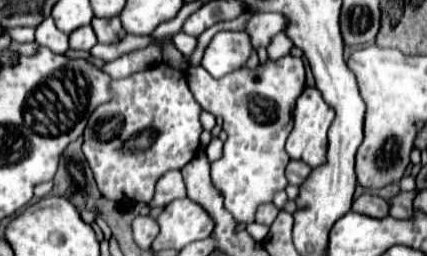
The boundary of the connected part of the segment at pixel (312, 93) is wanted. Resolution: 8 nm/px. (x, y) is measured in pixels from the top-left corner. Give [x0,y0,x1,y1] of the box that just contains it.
[287,88,333,168]

